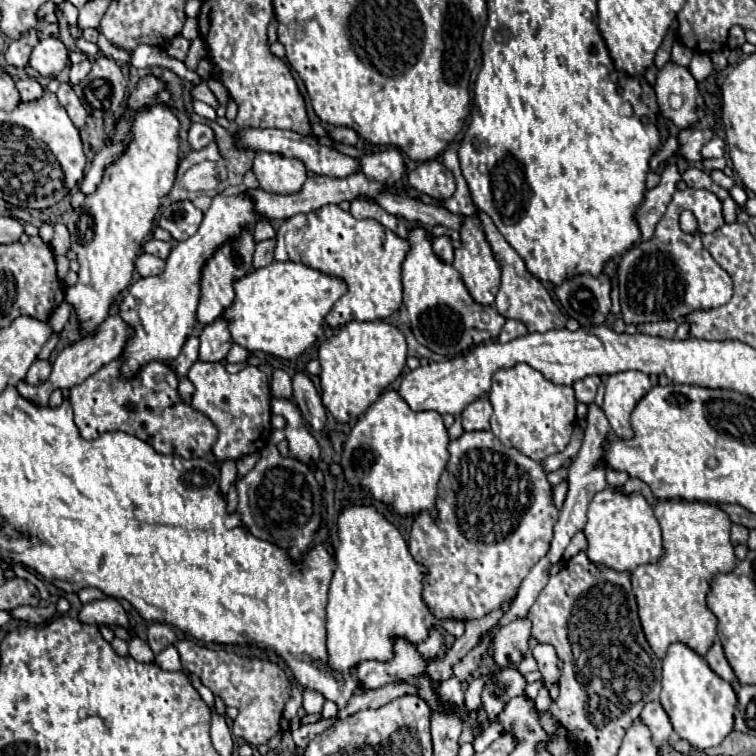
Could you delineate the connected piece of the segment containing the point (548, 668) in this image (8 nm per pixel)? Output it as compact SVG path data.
M537 644L533 648L533 658L537 660L539 672L543 674L545 686L551 688L559 680L559 676L561 676L557 672L557 654L555 654L555 648L551 644Z

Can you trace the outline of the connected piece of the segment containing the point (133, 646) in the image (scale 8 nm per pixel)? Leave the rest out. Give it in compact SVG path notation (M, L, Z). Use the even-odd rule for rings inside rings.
M133 638L131 644L129 644L129 656L133 660L139 660L139 662L151 662L153 660L153 652L149 648L147 642L139 640L139 638Z

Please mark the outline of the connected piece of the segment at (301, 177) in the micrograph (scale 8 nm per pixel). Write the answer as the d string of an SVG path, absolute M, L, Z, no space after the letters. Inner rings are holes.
M257 152L251 170L265 192L277 194L297 192L307 178L307 168L301 160L271 152Z

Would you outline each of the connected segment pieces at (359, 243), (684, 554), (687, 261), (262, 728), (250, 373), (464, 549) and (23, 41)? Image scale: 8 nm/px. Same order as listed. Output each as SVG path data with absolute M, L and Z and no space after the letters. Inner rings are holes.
M327 204L315 212L287 218L275 238L275 260L293 260L307 264L325 274L341 276L349 290L337 300L327 316L331 328L351 320L383 320L403 304L401 262L407 254L407 242L377 220L357 220L337 204Z
M659 500L653 510L663 530L665 556L657 564L631 572L643 632L659 658L673 642L683 642L705 656L717 638L717 616L707 608L711 582L717 574L727 574L737 566L729 542L731 520L717 504L697 500Z
M685 188L677 190L673 194L673 200L667 206L665 216L659 220L655 228L655 236L637 248L627 250L619 260L619 294L621 294L621 316L625 324L643 324L643 322L659 322L659 320L675 320L683 322L683 316L687 316L693 310L699 308L717 308L731 300L733 296L733 282L729 274L713 260L709 250L703 246L701 236L715 232L719 226L723 226L723 214L721 214L721 202L719 198L709 190L699 188ZM683 210L691 210L697 218L697 232L687 234L679 228L679 214Z
M177 640L173 646L181 656L183 670L197 674L201 682L215 696L221 696L227 706L237 706L239 716L235 718L231 728L235 736L243 738L253 746L259 746L267 744L267 740L277 734L285 702L289 700L289 678L277 664L241 658L225 650L211 650L191 640Z
M197 360L187 376L195 386L191 406L209 416L219 430L219 438L213 446L217 460L237 460L245 454L261 450L267 444L271 434L271 392L269 380L259 368L245 366L243 370L231 374L223 362Z
M465 432L461 438L449 442L449 462L447 462L447 468L439 480L435 510L437 510L437 516L431 516L431 512L427 512L427 510L423 510L415 516L413 526L411 526L413 536L409 536L409 548L413 548L411 554L415 556L415 560L419 560L427 568L427 578L423 584L423 600L429 606L429 610L437 618L453 618L453 620L463 620L463 622L471 620L471 618L483 618L493 608L499 608L505 600L509 600L517 594L519 584L523 582L527 572L547 554L547 548L553 538L553 524L559 516L559 510L553 506L553 500L551 500L551 484L545 478L541 462L531 460L529 456L521 454L517 448L503 446L501 440L493 432Z
M35 30L23 34L19 40L11 40L9 46L7 46L7 52L5 52L7 64L13 64L13 66L17 66L17 68L27 66L29 54L31 54L31 50L33 50L33 46L35 46L37 42L39 42L39 38L37 38L37 32L35 32Z

